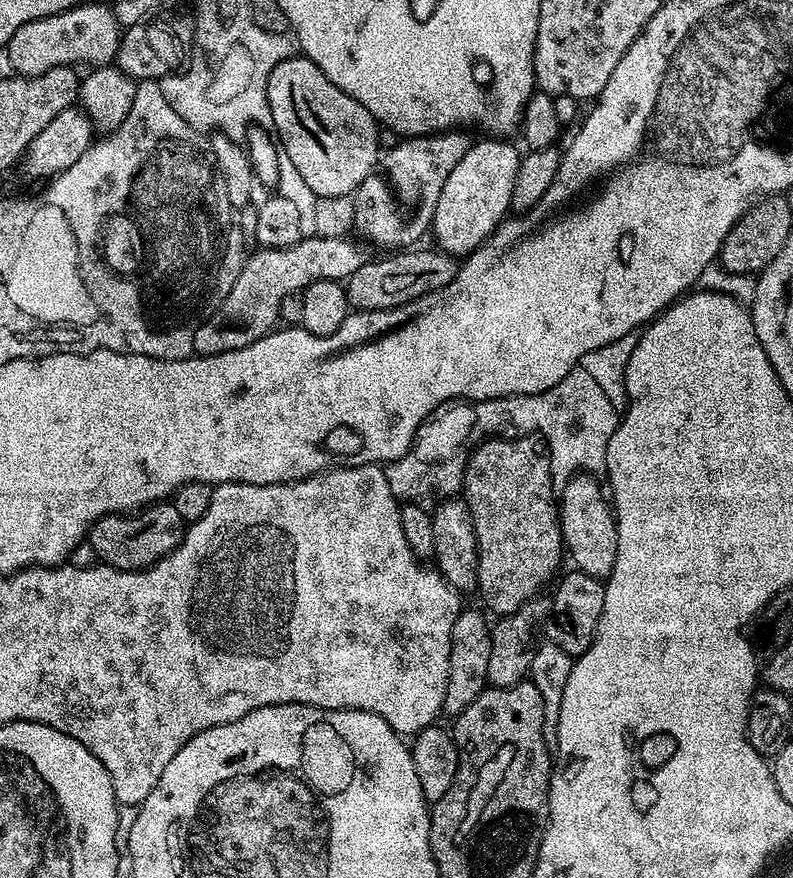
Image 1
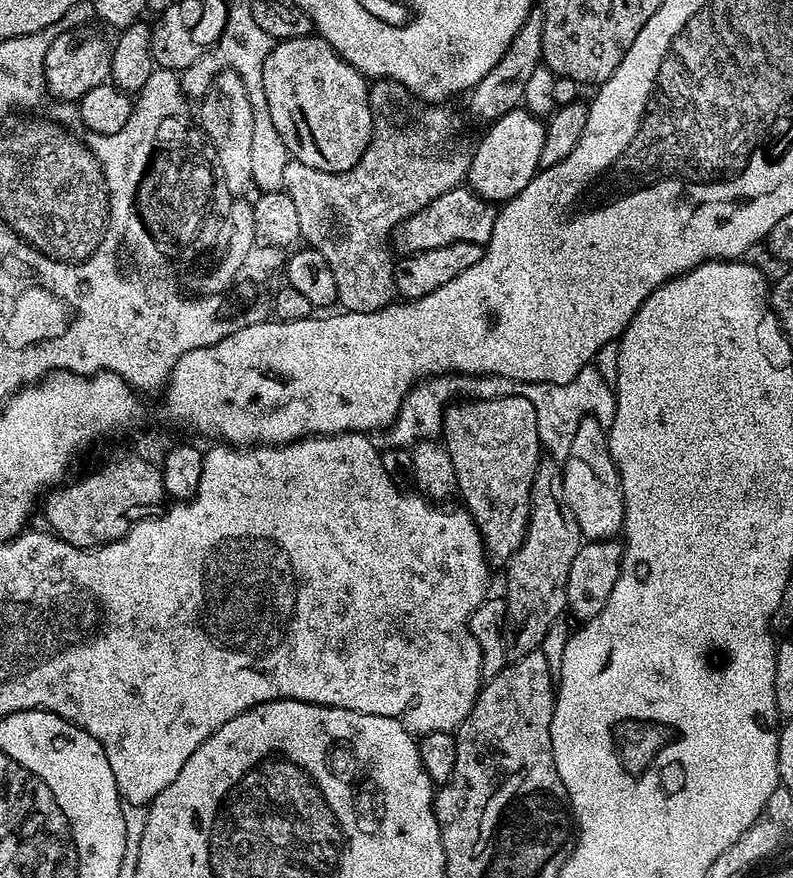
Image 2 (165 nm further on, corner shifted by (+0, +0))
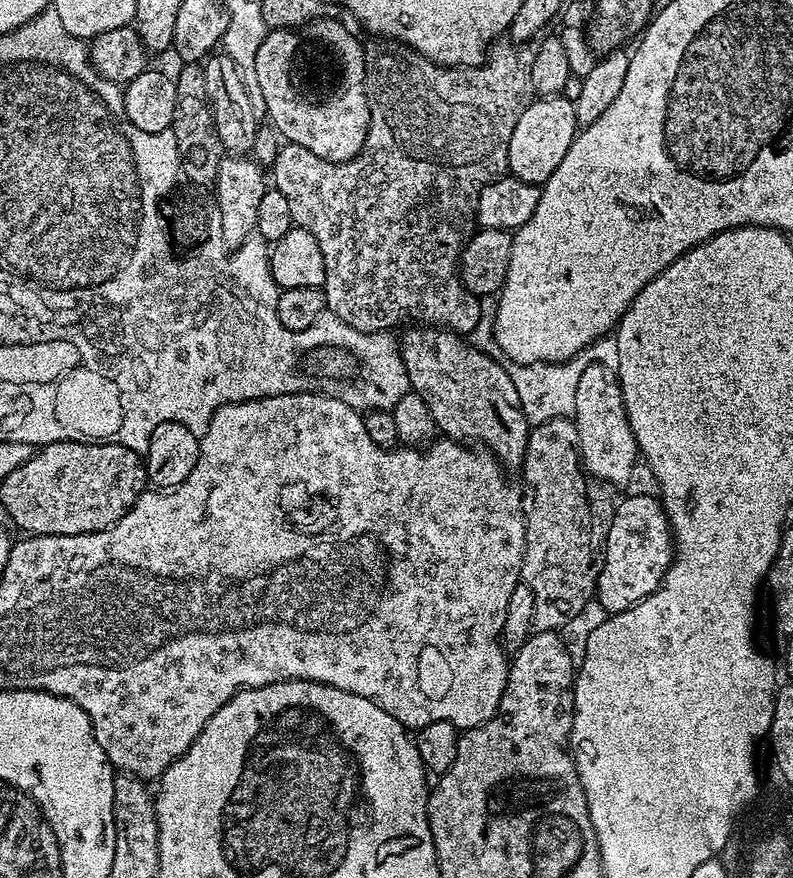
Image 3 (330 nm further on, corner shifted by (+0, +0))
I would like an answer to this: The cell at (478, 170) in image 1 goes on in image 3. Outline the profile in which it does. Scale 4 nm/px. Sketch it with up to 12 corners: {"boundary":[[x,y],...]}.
{"boundary":[[533,99],[510,134],[508,172],[543,186],[577,131],[575,103]]}

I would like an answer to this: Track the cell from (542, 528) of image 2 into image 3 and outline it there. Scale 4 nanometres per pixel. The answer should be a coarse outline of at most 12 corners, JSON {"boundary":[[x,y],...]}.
{"boundary":[[578,430],[529,431],[520,580],[532,626],[596,594]]}

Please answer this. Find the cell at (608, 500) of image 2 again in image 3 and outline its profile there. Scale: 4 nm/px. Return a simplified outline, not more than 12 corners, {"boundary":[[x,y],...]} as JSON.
{"boundary":[[604,364],[578,378],[574,423],[593,481],[638,464],[620,382]]}

